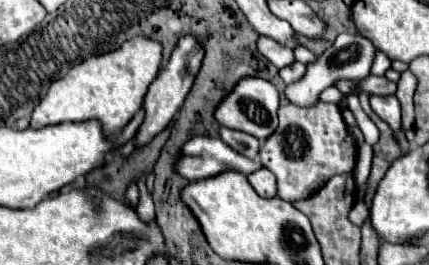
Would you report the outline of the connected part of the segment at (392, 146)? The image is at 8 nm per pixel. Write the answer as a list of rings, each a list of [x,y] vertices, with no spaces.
[[[361,92],[359,94],[359,100],[361,100],[361,106],[365,108],[365,112],[373,118],[373,122],[377,124],[377,128],[381,130],[381,138],[379,142],[373,146],[373,166],[371,166],[371,174],[369,174],[369,180],[367,180],[367,192],[365,192],[365,204],[371,206],[371,200],[375,196],[375,188],[379,184],[379,180],[385,176],[387,168],[391,166],[393,160],[401,158],[401,148],[399,148],[399,142],[395,140],[395,132],[383,122],[379,120],[371,108],[369,108],[369,96],[367,92]]]

